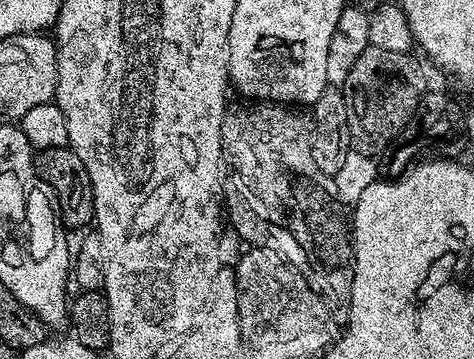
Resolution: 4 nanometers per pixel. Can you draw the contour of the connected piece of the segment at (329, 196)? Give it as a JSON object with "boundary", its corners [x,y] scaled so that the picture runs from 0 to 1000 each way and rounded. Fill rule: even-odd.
{"boundary":[[[513,284],[506,301],[494,295],[481,298],[470,315],[470,337],[466,340],[466,396],[470,398],[470,429],[481,451],[498,460],[500,476],[506,482],[506,521],[515,526],[517,543],[530,560],[532,579],[544,591],[546,602],[559,607],[568,618],[570,643],[584,663],[584,682],[591,685],[589,710],[608,716],[618,705],[622,691],[648,705],[648,735],[656,755],[646,755],[646,772],[656,805],[667,813],[694,852],[698,880],[707,891],[709,905],[730,905],[736,886],[736,864],[741,861],[741,822],[745,819],[745,763],[749,760],[749,682],[745,677],[745,635],[736,621],[734,582],[711,552],[711,518],[705,499],[696,487],[690,490],[673,471],[675,448],[669,443],[667,426],[660,421],[660,379],[652,365],[652,345],[646,331],[639,334],[629,323],[629,309],[616,306],[612,298],[582,290],[578,284]]]}

